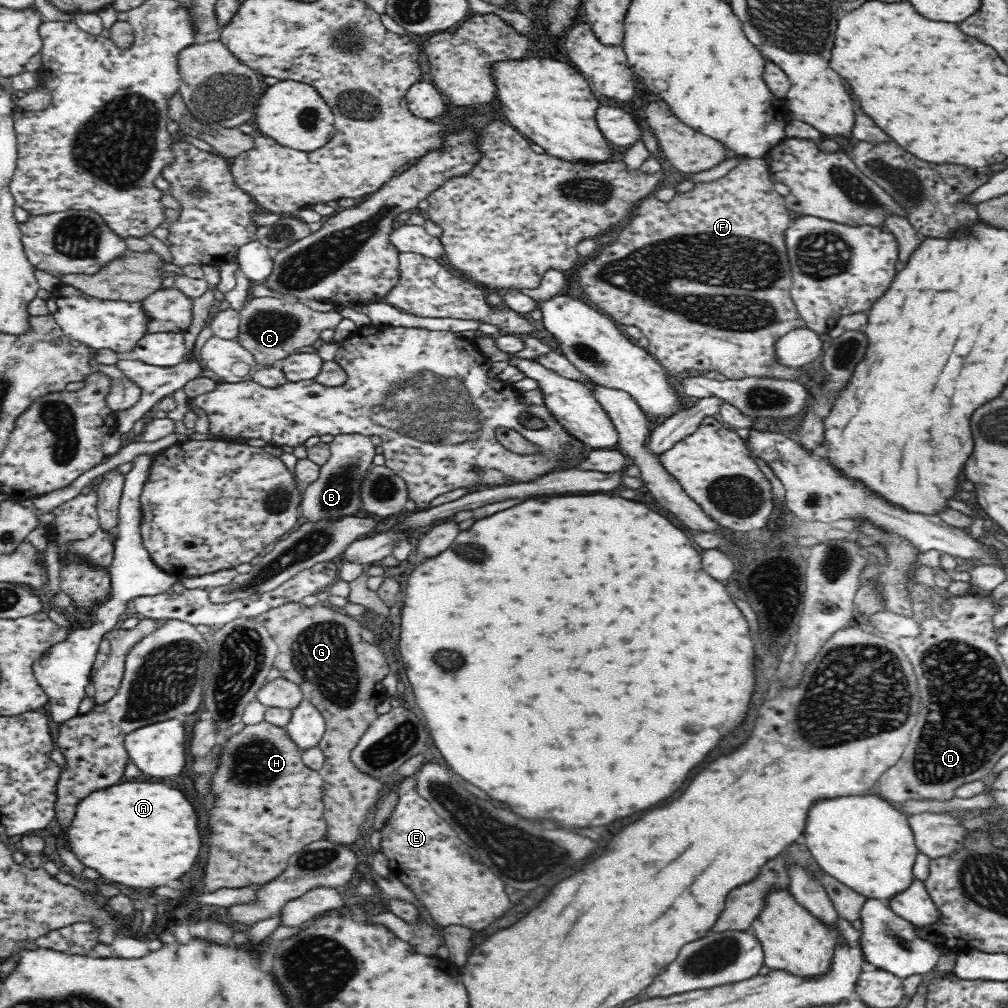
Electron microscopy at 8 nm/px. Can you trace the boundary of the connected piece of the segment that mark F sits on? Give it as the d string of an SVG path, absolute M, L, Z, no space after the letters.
M742 158L736 168L732 168L726 176L722 176L712 182L696 183L692 190L678 193L669 202L659 200L655 195L643 198L636 203L633 214L629 216L618 236L613 238L612 244L604 246L598 256L586 258L585 262L578 264L578 284L585 294L586 302L590 300L596 304L601 312L620 325L635 326L642 331L644 338L648 339L647 352L664 367L667 378L675 383L676 374L689 370L693 374L703 374L713 370L720 372L731 380L741 380L744 377L760 377L796 380L803 377L807 379L805 367L788 368L782 366L776 358L776 342L798 328L806 328L806 324L797 312L792 300L792 271L785 245L785 230L792 224L790 212L786 206L785 196L780 195L774 189L775 180L769 173L769 166L764 158Z

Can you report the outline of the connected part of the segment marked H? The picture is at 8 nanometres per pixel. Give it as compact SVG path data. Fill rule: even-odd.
M265 720L258 724L252 724L252 726L246 725L241 732L230 734L230 738L220 750L220 754L222 754L222 760L220 760L222 764L218 766L218 772L212 780L212 790L216 794L216 802L214 802L214 808L210 810L210 838L208 838L210 848L208 848L208 864L206 864L206 876L204 876L206 892L214 892L219 888L264 886L286 870L288 860L293 854L312 842L324 840L324 836L327 835L327 822L324 818L325 805L323 804L324 779L319 771L312 770L303 763L302 752L292 742L285 727L276 726Z

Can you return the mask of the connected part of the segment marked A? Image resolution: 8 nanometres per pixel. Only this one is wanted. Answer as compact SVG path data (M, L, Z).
M124 782L106 790L92 792L92 796L84 798L76 808L76 816L70 828L64 830L64 840L76 858L84 866L98 870L104 880L128 888L158 888L190 872L202 844L196 824L196 812L180 790L166 784Z

